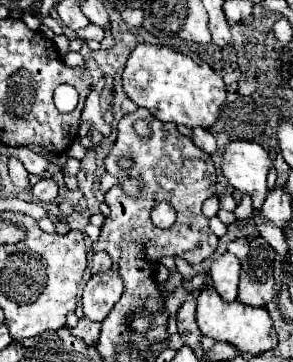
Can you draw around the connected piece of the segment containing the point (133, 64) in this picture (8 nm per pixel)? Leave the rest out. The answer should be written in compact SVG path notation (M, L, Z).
M143 43L129 55L121 83L123 91L137 107L149 109L159 121L185 125L191 129L213 129L227 95L223 79L205 61L195 61L171 47Z

